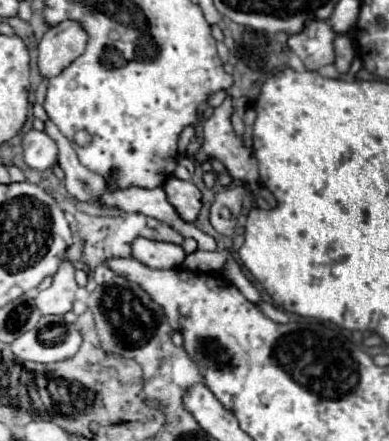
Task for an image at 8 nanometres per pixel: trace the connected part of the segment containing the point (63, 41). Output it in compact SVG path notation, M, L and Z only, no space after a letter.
M64 20L58 26L50 26L38 44L38 68L42 76L44 78L58 76L66 66L70 66L84 52L86 40L88 34L84 32L84 28L80 28L80 24L76 24L76 20Z

